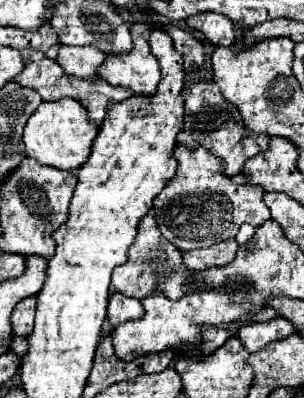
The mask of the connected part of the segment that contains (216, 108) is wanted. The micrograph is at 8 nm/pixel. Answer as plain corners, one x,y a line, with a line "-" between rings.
206,80
194,82
182,90
182,98
184,98
186,112
184,112
184,126
178,132
178,144
188,146
188,148
204,146
208,152
212,152
214,156
218,156
226,162
224,174
234,176
234,174
242,172
244,162
248,160
244,156
244,138
252,138
260,146
260,150
266,150
268,144
264,144
264,140
268,140
268,136
260,138
262,134
250,132
244,126
244,120
242,120
238,108
220,94
220,90
214,82
206,82

